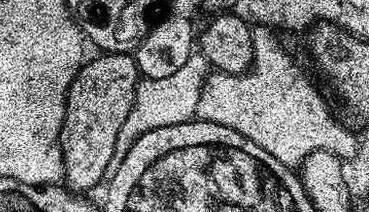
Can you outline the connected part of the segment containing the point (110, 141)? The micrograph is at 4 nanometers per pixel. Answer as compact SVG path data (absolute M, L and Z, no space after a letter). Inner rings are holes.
M130 53L97 54L94 60L86 59L82 63L79 74L75 74L69 84L59 141L65 167L63 180L72 191L88 193L88 188L93 188L101 179L101 183L106 179L118 155L117 143L122 143L125 125L134 115L138 100L139 73L136 59Z

